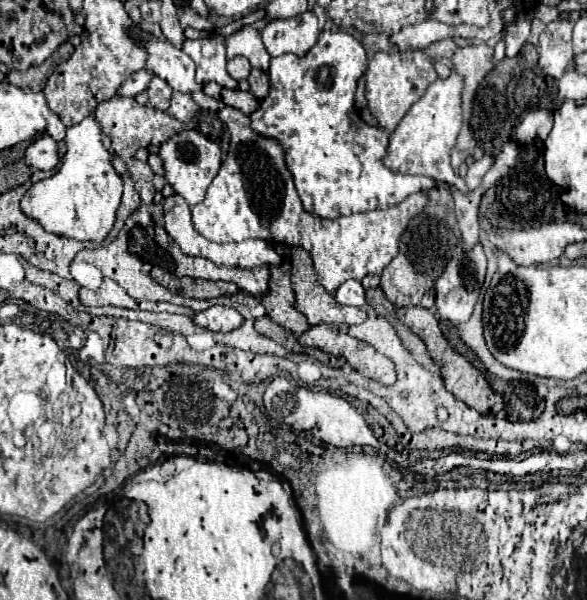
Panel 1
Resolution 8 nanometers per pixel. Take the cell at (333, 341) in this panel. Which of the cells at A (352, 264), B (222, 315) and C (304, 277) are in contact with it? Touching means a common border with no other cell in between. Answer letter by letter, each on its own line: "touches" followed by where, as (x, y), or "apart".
A: apart
B: apart
C: touches (328, 323)

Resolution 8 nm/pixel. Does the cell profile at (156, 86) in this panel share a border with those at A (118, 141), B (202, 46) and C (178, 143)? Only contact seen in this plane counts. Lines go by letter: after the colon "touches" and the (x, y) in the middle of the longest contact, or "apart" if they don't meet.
A: touches (153, 107)
B: apart
C: apart

